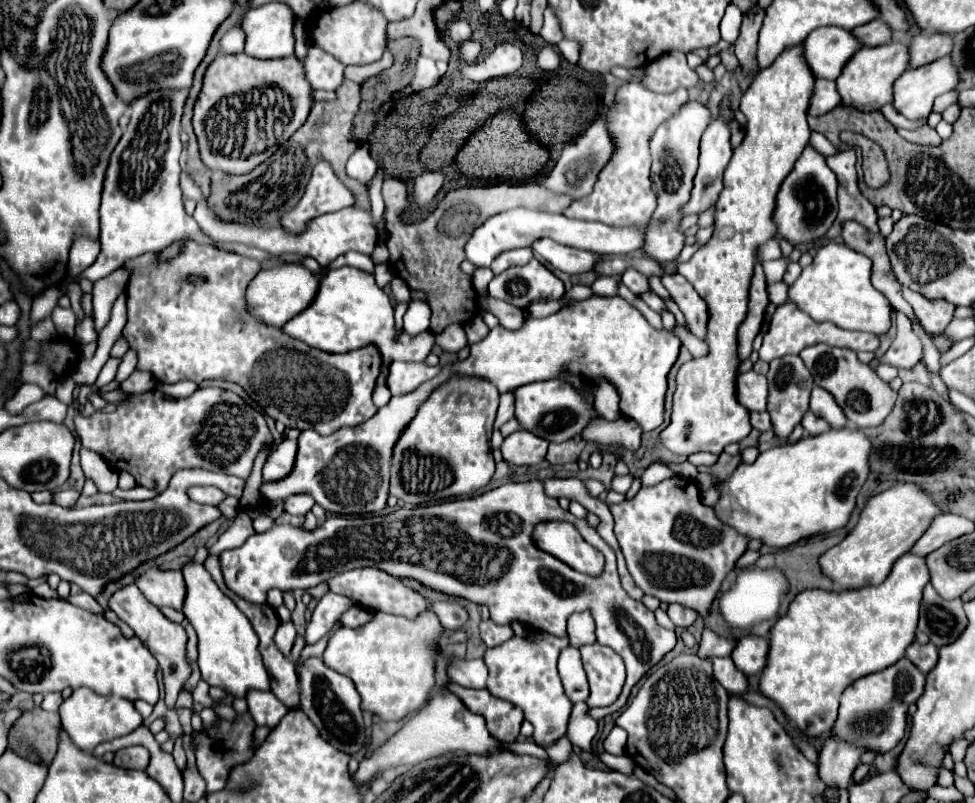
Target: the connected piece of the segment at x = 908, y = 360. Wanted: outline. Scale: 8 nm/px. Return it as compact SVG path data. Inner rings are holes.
M896 313L896 317L898 317L896 319L896 323L898 323L898 335L896 335L894 343L890 345L890 349L886 351L886 355L882 359L874 359L870 363L872 369L876 369L878 363L888 363L888 365L892 365L896 369L912 369L924 357L922 341L912 331L912 323L906 321L900 313Z

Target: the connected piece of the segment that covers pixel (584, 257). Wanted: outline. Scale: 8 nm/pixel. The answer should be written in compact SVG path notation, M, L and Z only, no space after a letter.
M538 239L532 245L532 251L538 253L540 257L544 257L548 263L552 263L556 269L568 273L568 275L592 271L594 265L600 261L598 253L566 247L566 245L552 241L552 239Z

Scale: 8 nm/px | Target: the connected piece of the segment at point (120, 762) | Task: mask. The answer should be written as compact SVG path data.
M142 745L120 749L114 757L114 765L124 767L124 769L146 769L148 761L150 761L150 753Z

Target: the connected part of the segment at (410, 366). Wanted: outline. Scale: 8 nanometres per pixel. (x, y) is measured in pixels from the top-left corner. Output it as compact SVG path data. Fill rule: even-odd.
M394 361L390 365L386 385L388 385L392 395L402 395L402 393L414 391L418 385L422 385L424 381L436 377L438 373L440 373L440 365L430 367L424 361Z

